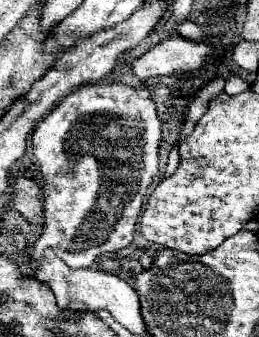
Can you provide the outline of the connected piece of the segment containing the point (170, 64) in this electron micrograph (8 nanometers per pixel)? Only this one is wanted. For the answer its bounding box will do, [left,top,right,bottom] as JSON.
[130,38,214,80]

